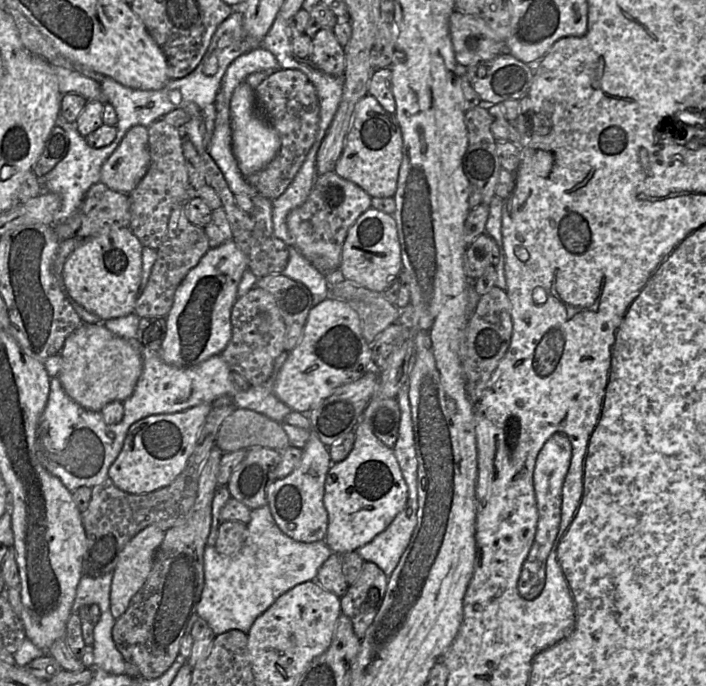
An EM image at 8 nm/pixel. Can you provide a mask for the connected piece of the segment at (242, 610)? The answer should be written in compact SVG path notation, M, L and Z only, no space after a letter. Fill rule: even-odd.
M268 506L251 510L247 529L249 533L245 546L235 555L224 556L218 553L214 545L207 545L205 548L205 585L197 614L205 619L217 636L231 630L248 633L257 617L281 595L301 583L315 580L320 567L333 553L324 541L304 543L285 535L275 523Z

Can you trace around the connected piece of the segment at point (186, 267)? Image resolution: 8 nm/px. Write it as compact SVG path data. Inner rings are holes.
M182 204L171 212L167 233L162 244L156 250L157 258L151 269L147 285L135 303L134 313L140 318L166 318L173 305L178 286L210 249L204 228L191 224L184 211L185 204Z

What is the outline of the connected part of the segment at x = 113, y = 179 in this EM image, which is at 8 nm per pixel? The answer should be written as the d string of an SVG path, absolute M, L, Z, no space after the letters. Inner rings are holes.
M132 127L100 171L100 182L113 191L130 194L145 176L150 164L148 128Z

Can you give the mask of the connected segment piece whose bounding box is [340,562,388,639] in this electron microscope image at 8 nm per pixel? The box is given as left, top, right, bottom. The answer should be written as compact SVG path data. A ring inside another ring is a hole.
M365 562L358 579L340 597L342 615L350 618L360 639L383 602L387 582L388 577L376 564Z

